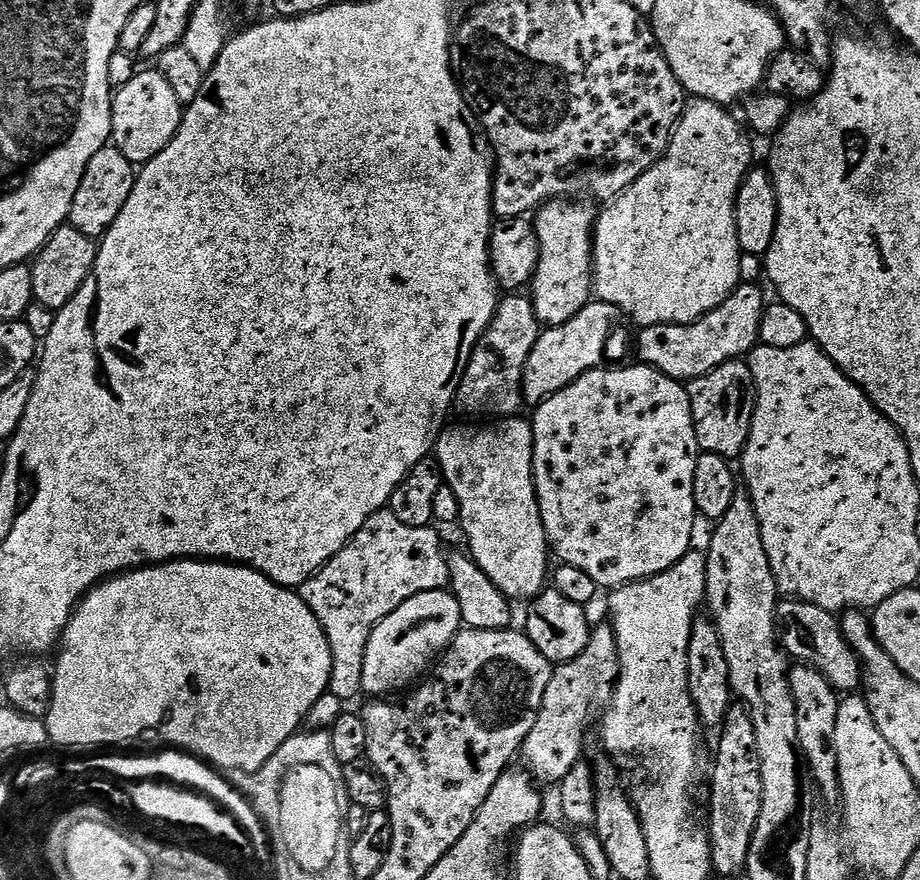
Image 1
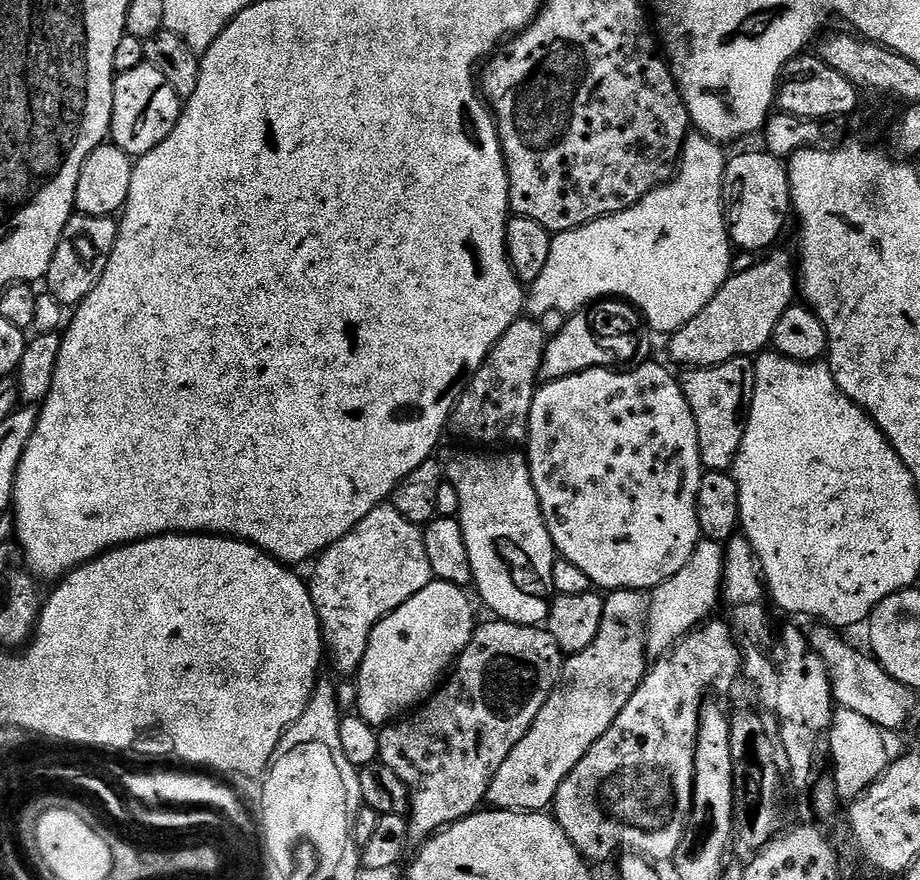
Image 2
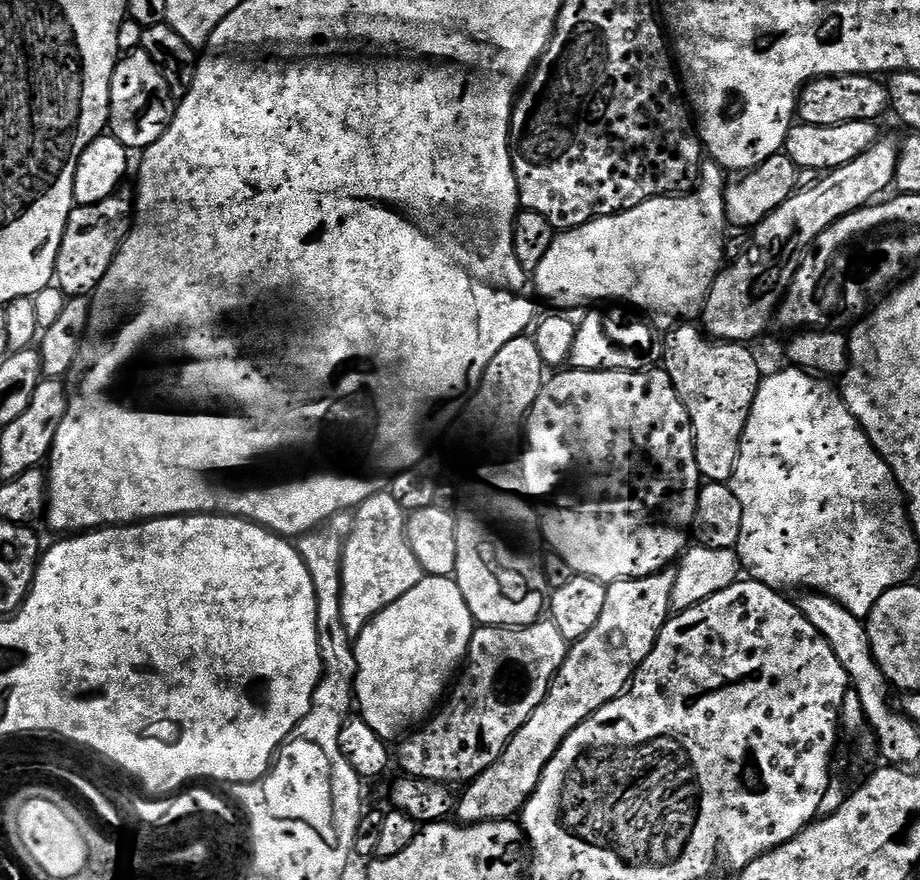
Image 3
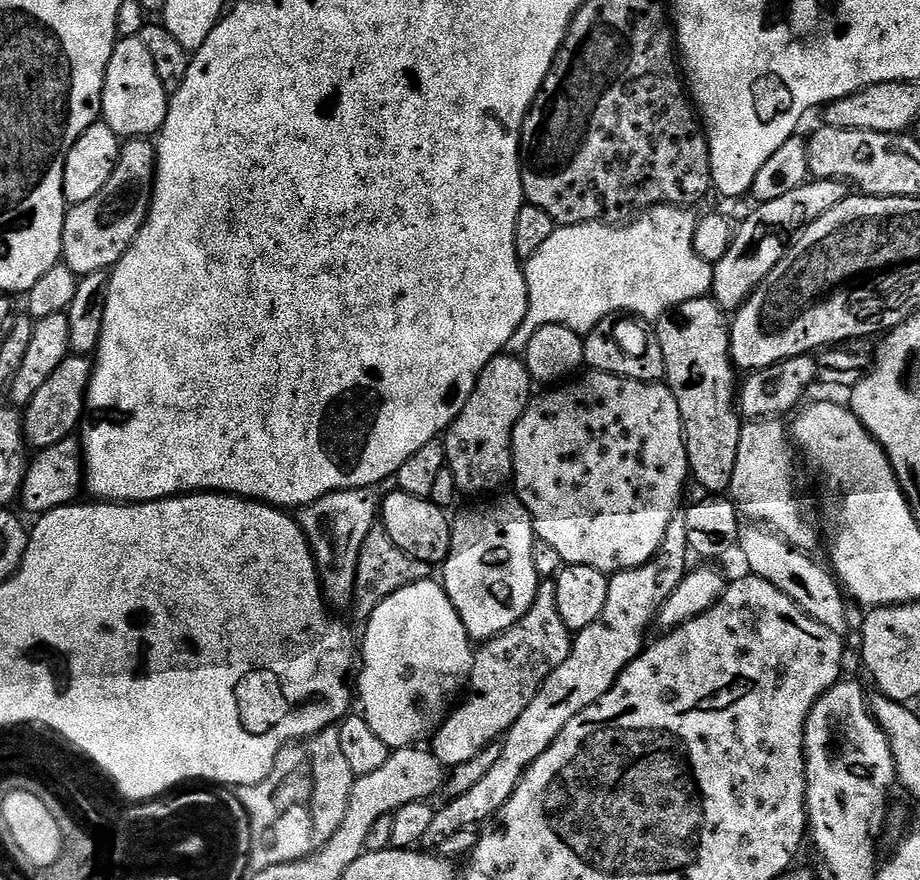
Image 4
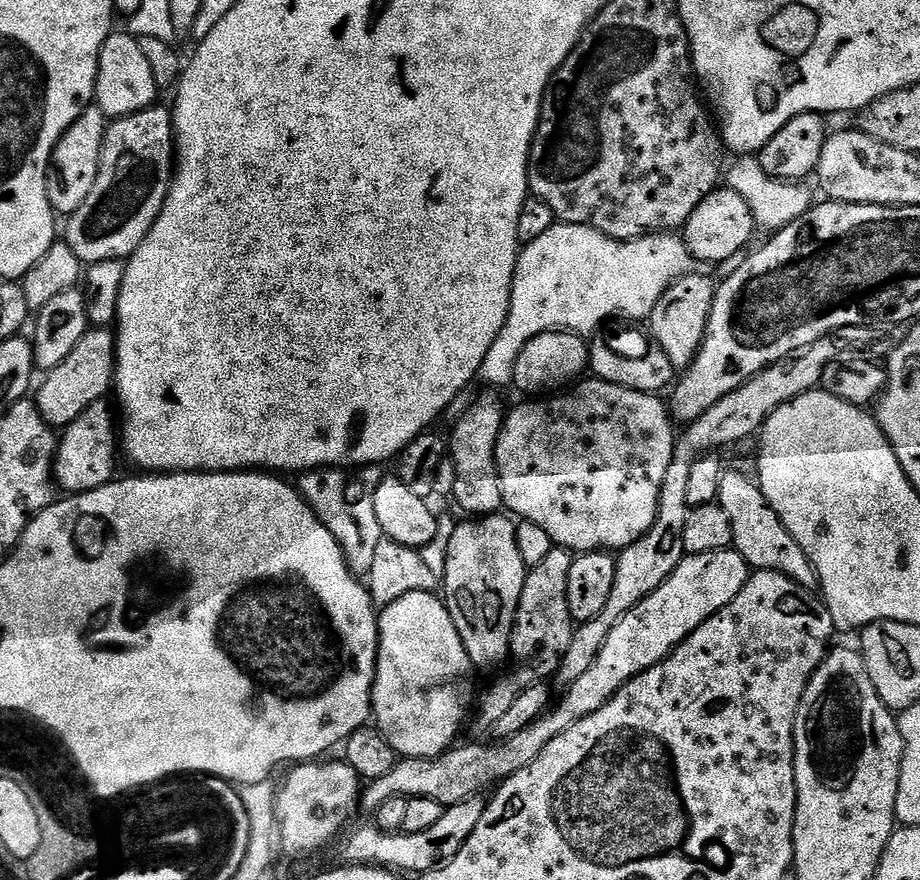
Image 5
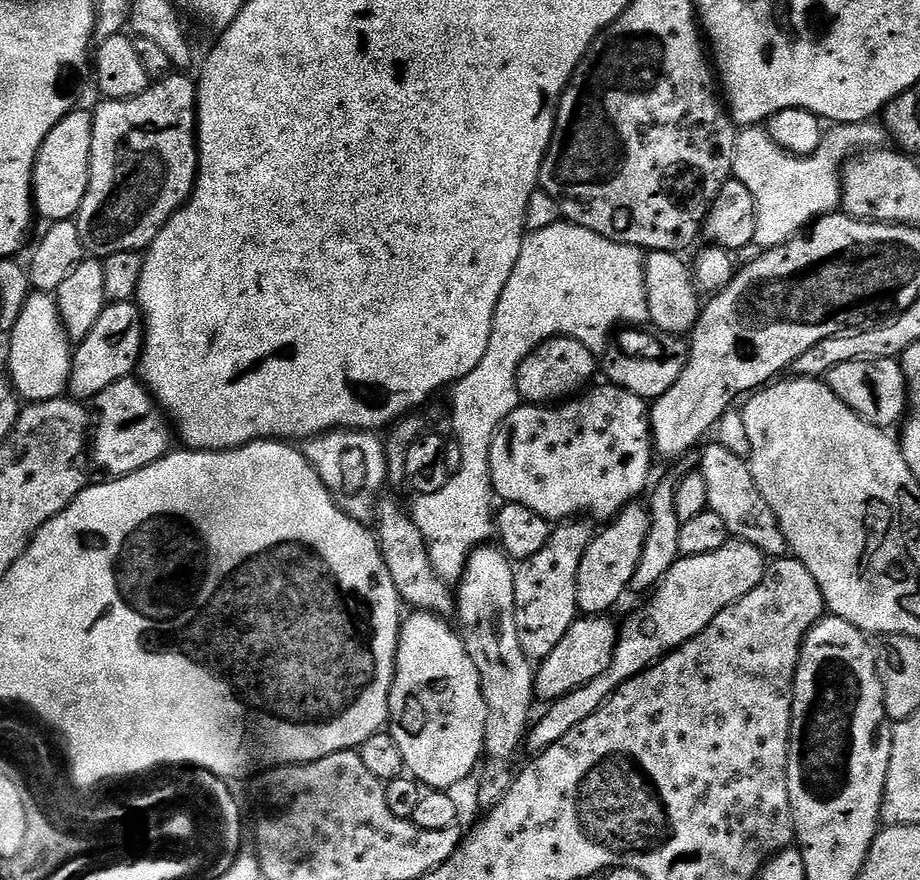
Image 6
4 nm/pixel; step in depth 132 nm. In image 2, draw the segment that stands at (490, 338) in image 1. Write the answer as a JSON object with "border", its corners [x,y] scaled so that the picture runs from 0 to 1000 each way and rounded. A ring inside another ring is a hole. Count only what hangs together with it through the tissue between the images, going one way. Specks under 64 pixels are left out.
{"border":[[[578,361],[560,364],[539,386],[522,419],[514,425],[489,474],[490,490],[514,500],[517,507],[565,507],[573,501],[576,466],[587,432],[593,383]]]}

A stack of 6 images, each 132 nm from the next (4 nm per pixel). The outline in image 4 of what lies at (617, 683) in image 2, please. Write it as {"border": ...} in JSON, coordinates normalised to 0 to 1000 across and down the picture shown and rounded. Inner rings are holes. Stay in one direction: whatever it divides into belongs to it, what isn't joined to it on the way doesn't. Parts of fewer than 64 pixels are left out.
{"border":[[[738,582],[729,591],[728,598],[725,599],[720,620],[716,622],[710,638],[705,638],[698,644],[683,645],[680,649],[666,651],[662,656],[659,686],[652,702],[641,711],[637,711],[637,716],[625,719],[622,738],[615,752],[611,752],[611,757],[607,757],[596,767],[593,775],[585,784],[585,789],[580,789],[576,802],[572,802],[572,807],[567,807],[567,816],[563,816],[563,820],[559,820],[557,828],[547,838],[545,861],[537,867],[537,870],[529,876],[528,882],[513,898],[485,913],[487,915],[483,919],[479,917],[475,922],[473,940],[476,945],[478,941],[480,958],[487,959],[491,955],[492,961],[500,964],[504,959],[504,944],[508,941],[534,933],[535,928],[539,926],[539,922],[550,913],[554,902],[559,902],[559,898],[565,892],[570,876],[586,859],[593,857],[593,852],[604,842],[607,834],[611,834],[615,820],[620,820],[620,816],[633,811],[633,807],[637,807],[637,802],[650,798],[664,784],[670,772],[677,766],[679,757],[689,752],[689,748],[700,740],[702,735],[700,722],[703,720],[704,713],[711,709],[711,706],[716,701],[717,690],[723,686],[724,680],[740,664],[740,659],[750,643],[748,632],[750,633],[750,624],[745,586],[743,583]]]}

